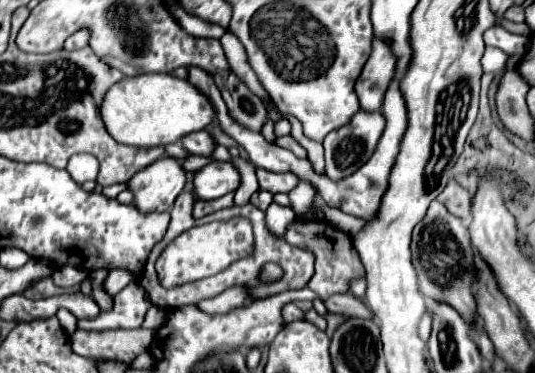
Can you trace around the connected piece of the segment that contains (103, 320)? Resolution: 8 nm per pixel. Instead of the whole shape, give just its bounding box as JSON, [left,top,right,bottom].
[79,283,151,329]

